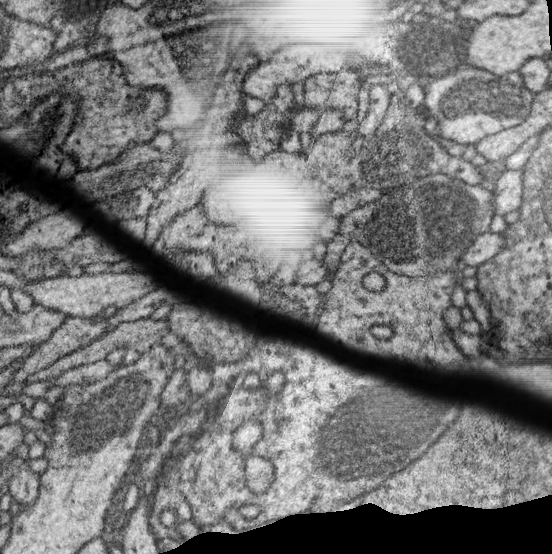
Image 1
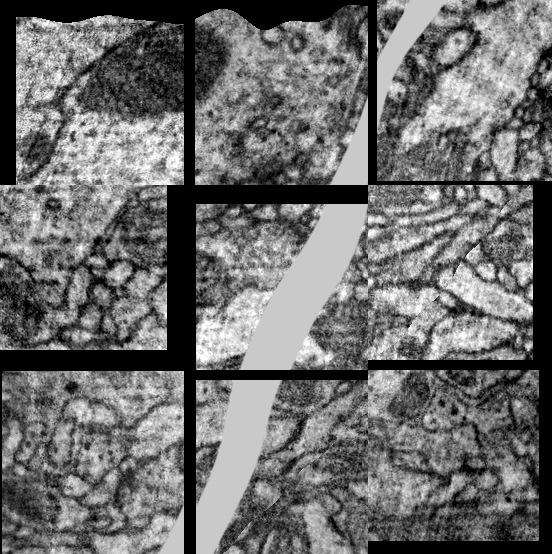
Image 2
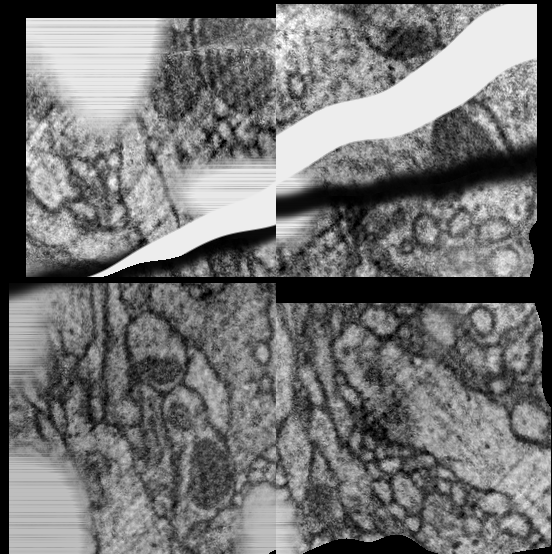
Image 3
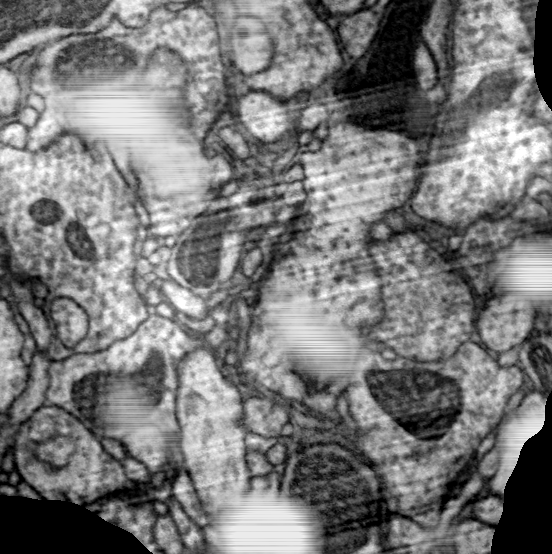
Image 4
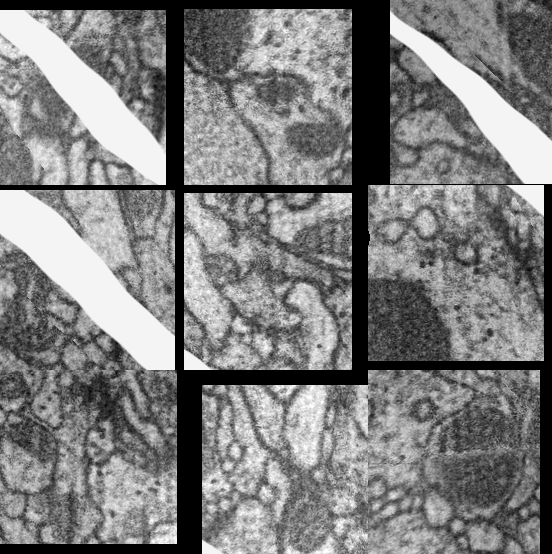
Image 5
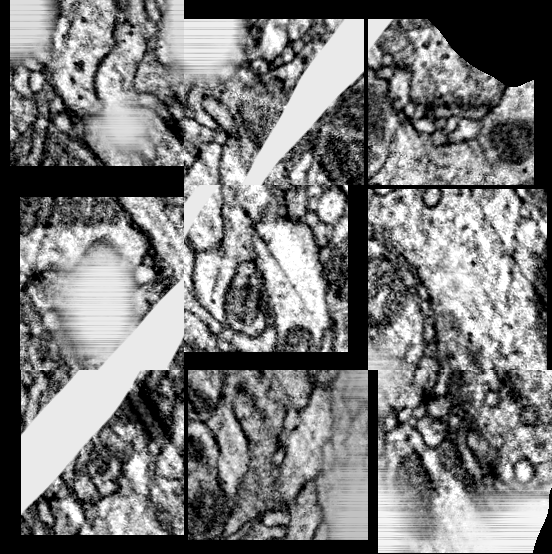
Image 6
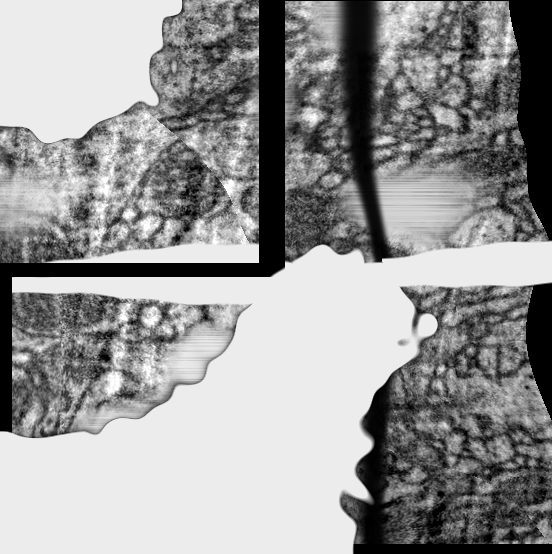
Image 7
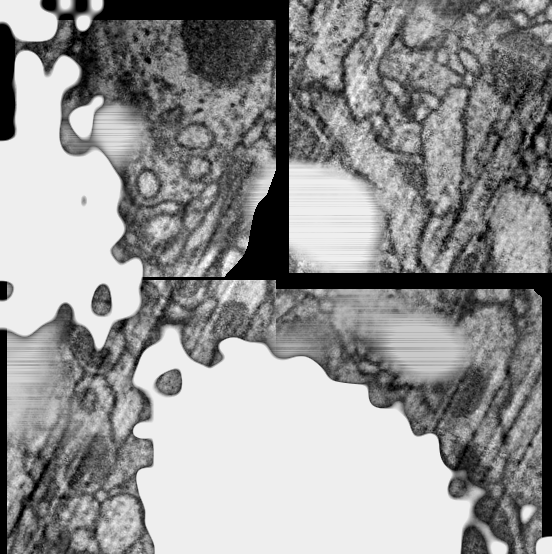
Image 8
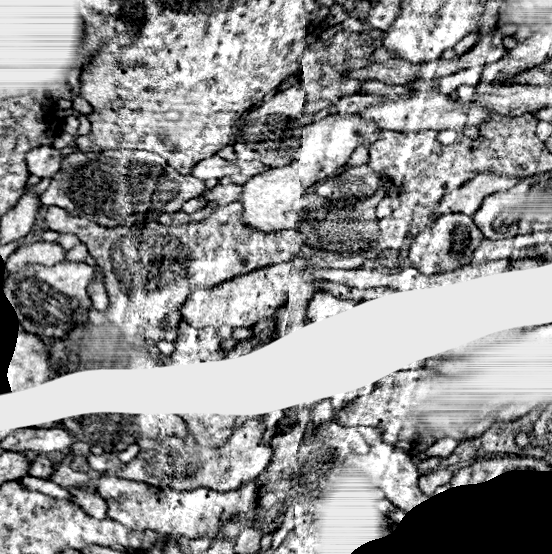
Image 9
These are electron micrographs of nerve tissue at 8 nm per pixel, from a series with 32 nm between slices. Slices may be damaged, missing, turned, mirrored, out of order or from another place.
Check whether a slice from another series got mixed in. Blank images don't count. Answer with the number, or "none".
4

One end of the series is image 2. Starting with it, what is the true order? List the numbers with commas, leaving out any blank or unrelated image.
2, 7, 5, 1, 6, 8, 3, 9

